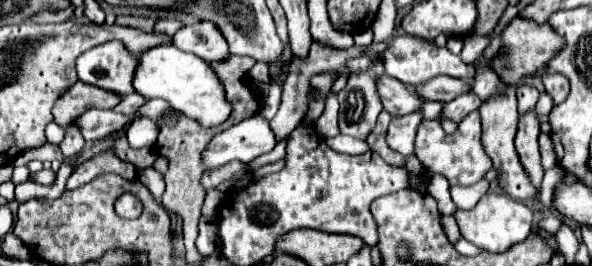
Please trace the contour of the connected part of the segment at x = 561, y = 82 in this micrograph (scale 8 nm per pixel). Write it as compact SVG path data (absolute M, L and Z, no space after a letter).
M561 73L543 75L543 85L545 85L545 91L553 97L555 105L565 101L565 97L569 95L569 79L565 75L561 75Z

